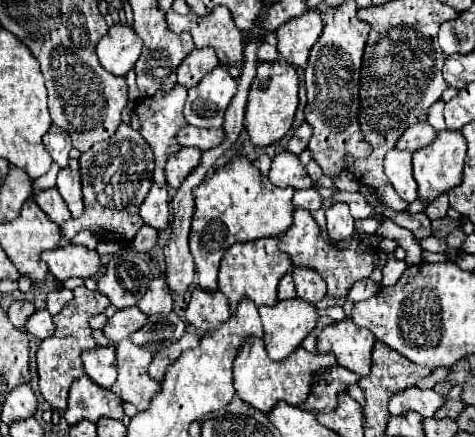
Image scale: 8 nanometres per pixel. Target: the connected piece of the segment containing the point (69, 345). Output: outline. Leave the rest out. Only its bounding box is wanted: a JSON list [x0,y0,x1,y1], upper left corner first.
[35,286,109,412]

